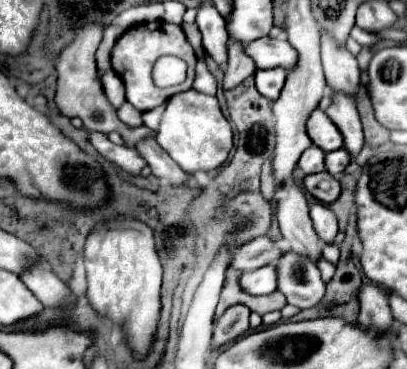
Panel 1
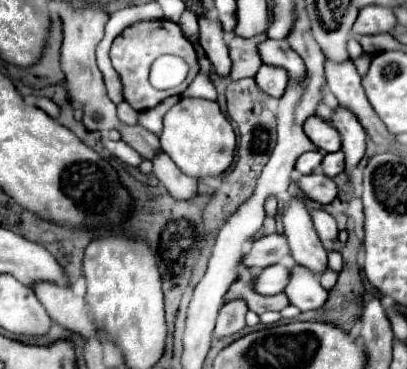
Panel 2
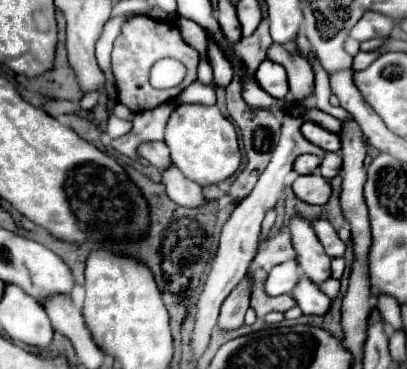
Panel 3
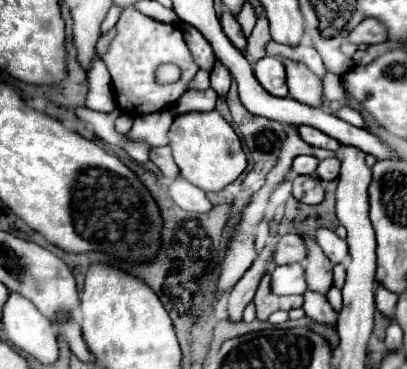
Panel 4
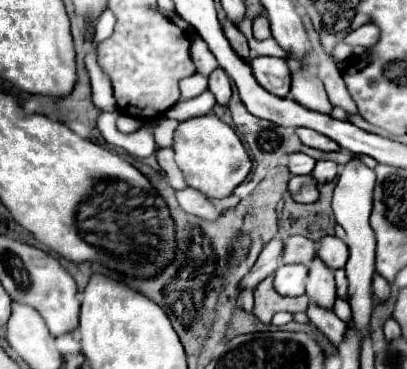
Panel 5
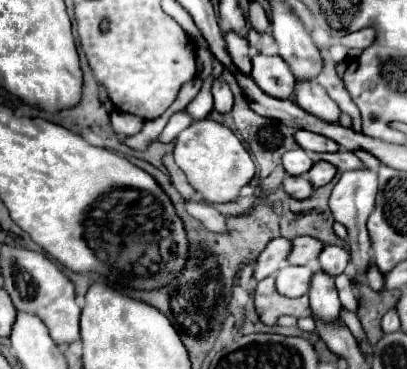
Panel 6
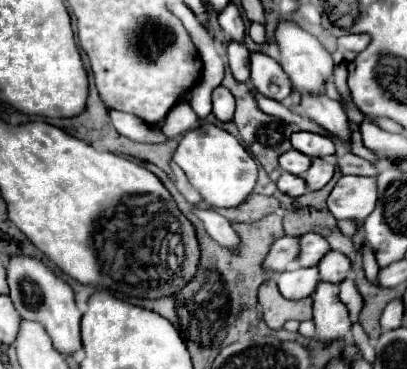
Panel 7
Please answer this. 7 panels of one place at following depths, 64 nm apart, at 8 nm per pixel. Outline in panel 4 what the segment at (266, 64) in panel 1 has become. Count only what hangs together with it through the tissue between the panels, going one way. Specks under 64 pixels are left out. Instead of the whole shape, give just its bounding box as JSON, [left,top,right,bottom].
[284,60,322,106]

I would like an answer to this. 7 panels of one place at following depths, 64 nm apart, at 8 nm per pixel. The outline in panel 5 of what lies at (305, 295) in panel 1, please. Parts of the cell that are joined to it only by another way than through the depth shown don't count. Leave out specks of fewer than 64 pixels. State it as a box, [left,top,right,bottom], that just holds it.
[308,302,346,346]

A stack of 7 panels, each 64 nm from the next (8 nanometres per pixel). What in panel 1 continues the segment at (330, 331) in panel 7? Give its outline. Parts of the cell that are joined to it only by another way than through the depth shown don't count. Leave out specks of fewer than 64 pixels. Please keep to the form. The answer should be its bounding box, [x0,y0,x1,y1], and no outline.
[276,178,322,264]

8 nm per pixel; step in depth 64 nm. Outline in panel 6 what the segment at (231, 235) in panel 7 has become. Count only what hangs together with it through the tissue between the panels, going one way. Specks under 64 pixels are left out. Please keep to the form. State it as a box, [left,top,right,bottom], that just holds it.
[186,200,226,232]

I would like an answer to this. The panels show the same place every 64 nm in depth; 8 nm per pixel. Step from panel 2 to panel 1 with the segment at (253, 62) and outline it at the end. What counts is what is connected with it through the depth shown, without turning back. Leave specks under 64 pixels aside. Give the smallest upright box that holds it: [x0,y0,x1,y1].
[224,40,256,90]

